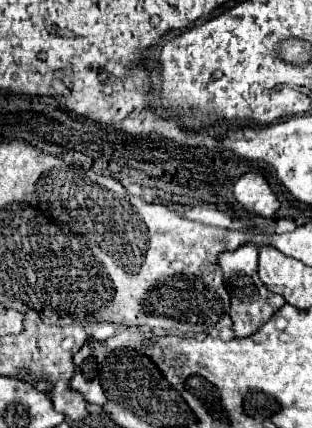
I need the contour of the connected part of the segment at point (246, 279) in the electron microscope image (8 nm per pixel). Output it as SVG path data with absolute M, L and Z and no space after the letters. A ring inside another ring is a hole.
M243 245L235 251L227 251L219 255L219 265L225 273L225 285L231 295L231 319L233 319L233 331L237 337L247 337L255 333L269 317L285 305L285 299L281 295L271 293L263 281L257 277L257 245Z

